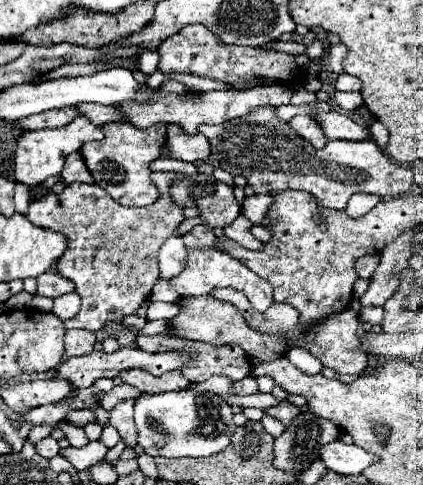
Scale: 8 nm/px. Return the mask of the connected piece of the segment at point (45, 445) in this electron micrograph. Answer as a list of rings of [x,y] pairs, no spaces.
[[[43,438],[43,440],[39,440],[39,442],[35,444],[35,450],[37,450],[39,456],[43,456],[43,458],[49,460],[49,458],[57,456],[59,444],[57,444],[57,440],[53,440],[53,438]]]

